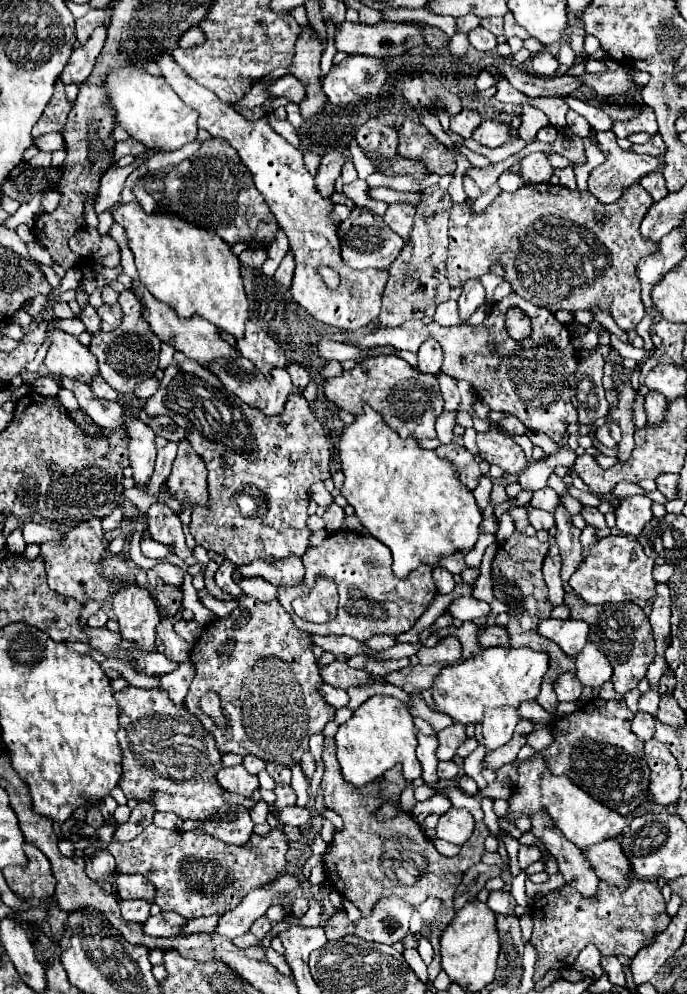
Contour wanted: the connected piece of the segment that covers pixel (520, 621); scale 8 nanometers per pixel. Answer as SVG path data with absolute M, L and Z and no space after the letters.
M515 530L513 536L507 538L503 544L499 544L499 548L497 548L497 554L491 562L491 580L493 580L495 598L499 598L501 602L511 606L509 622L505 626L505 630L509 634L509 644L515 648L543 650L549 654L549 672L545 674L545 680L541 682L541 692L537 696L537 702L555 718L557 717L557 704L559 702L557 702L557 696L553 692L553 682L557 680L557 676L561 672L567 672L567 670L575 672L575 660L565 656L555 642L537 634L539 620L549 618L551 610L553 610L553 606L547 600L547 584L545 584L543 574L541 574L541 564L547 556L547 550L549 550L549 542L541 544L537 538L525 536L525 534Z

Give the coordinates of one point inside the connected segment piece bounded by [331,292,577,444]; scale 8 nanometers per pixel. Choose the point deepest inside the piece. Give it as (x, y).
(529, 378)

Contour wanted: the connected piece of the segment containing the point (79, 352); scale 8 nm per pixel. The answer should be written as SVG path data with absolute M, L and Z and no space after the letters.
M61 330L53 332L45 368L55 380L61 376L71 376L85 384L91 384L91 378L99 374L97 358L89 352L89 346L83 346L75 336Z

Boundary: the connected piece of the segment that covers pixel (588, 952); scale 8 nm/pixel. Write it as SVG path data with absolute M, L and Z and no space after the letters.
M589 944L587 948L583 948L583 950L579 952L573 968L579 970L579 972L589 972L589 974L593 974L593 978L599 978L599 976L603 974L603 970L601 970L601 966L599 966L599 960L601 960L599 950L597 950L593 944Z

